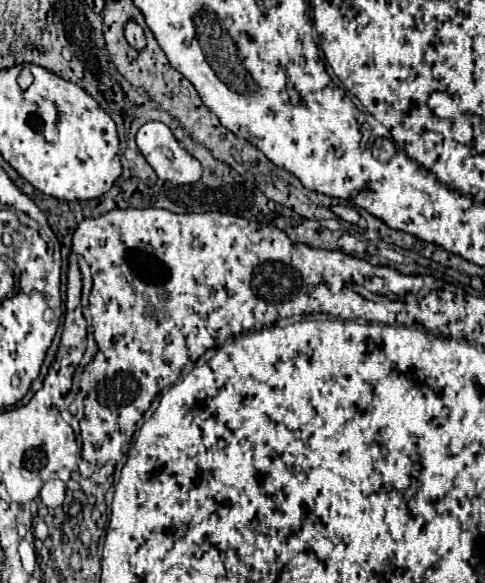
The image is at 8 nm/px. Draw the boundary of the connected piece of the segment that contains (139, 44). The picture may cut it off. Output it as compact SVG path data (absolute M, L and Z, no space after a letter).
M129 19L127 25L125 25L125 37L127 37L129 45L135 47L137 51L141 51L141 49L145 47L145 35L143 35L143 29L141 29L141 25L135 23L133 19Z

